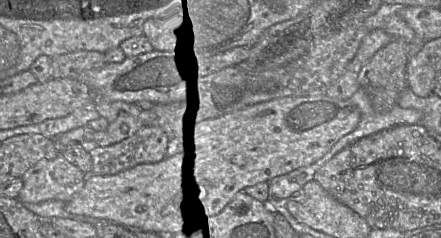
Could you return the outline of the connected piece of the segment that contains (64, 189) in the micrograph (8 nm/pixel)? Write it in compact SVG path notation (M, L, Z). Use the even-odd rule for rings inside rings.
M58 155L54 160L48 161L42 159L24 175L24 188L20 193L19 206L17 207L20 207L24 211L33 212L33 215L36 215L42 220L71 216L65 209L66 203L81 188L85 178L86 175L77 166L68 162L61 155Z

